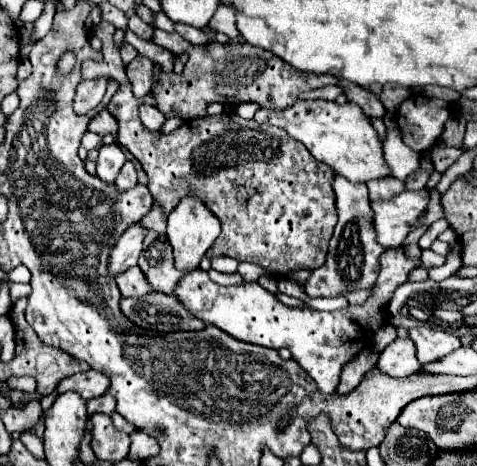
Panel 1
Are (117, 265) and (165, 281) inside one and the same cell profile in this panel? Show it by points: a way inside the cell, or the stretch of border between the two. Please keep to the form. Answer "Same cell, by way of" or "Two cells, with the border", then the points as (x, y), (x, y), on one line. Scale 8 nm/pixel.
Two cells, with the border (138, 266), (138, 260), (141, 251), (143, 250), (143, 239), (145, 238), (145, 235), (148, 233), (148, 230)

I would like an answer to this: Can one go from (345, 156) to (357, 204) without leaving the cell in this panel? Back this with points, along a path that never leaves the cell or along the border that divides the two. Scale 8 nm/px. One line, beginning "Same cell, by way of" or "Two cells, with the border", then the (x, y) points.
Two cells, with the border (334, 174), (342, 175), (344, 178), (347, 178), (349, 181), (352, 181), (353, 183), (367, 184)

